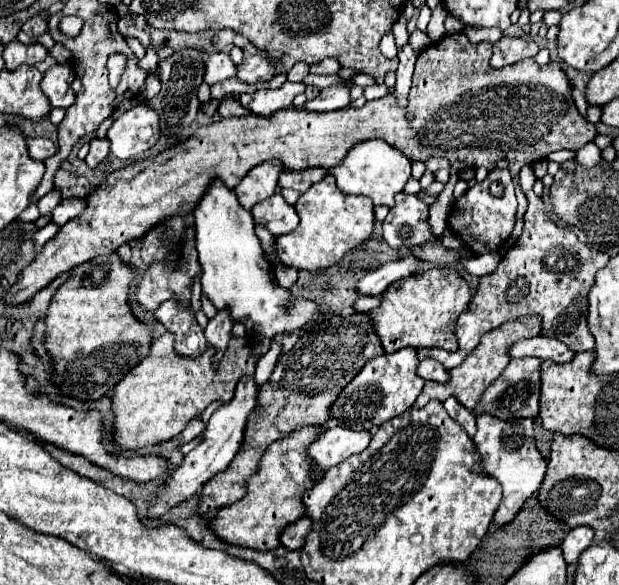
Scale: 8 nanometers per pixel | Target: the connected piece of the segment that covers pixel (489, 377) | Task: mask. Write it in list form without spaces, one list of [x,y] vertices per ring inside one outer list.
[[[526,315],[526,317],[520,317],[520,319],[514,319],[514,321],[508,321],[496,329],[492,329],[490,333],[486,333],[480,341],[480,345],[462,361],[462,365],[450,369],[450,375],[452,379],[448,381],[448,387],[450,387],[450,393],[458,397],[460,403],[464,403],[464,407],[468,407],[470,411],[480,403],[486,387],[490,387],[500,375],[502,371],[506,369],[506,365],[510,363],[510,345],[514,345],[516,341],[520,339],[526,339],[526,337],[534,337],[538,335],[542,329],[542,317],[538,315]]]

